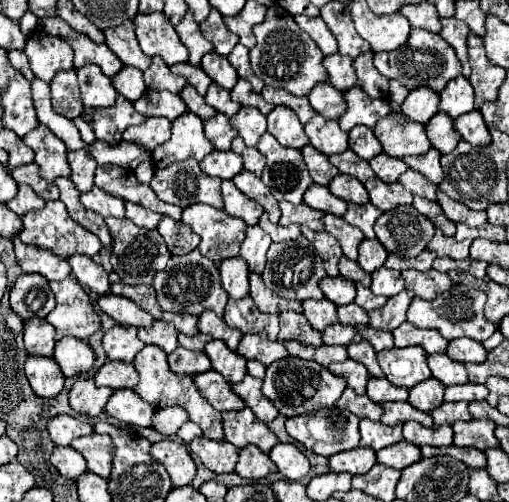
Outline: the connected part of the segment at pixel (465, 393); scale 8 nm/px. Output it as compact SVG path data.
M466 383L466 385L446 387L444 401L466 401L466 403L472 403L472 401L478 401L478 399L486 399L486 395L488 395L486 385Z

